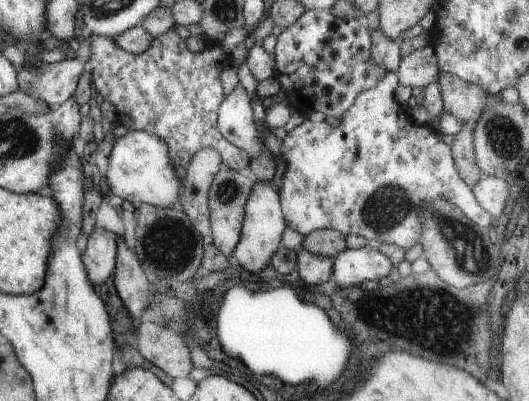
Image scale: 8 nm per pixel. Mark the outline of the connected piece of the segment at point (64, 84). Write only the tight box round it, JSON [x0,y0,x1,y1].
[17,30,91,108]

